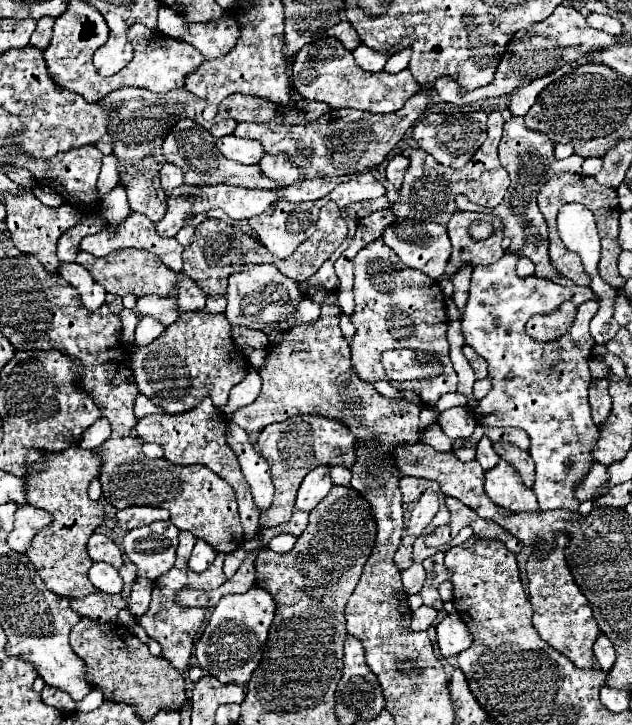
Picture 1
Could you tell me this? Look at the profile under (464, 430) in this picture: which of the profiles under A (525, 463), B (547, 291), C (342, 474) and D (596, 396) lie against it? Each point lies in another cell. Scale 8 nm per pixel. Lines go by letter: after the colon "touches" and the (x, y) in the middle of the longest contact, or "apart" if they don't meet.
A: apart
B: touches (470, 416)
C: apart
D: apart

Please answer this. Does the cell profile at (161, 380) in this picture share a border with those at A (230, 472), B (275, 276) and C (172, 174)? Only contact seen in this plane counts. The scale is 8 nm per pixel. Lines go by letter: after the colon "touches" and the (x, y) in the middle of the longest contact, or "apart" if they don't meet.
A: touches (195, 407)
B: touches (227, 319)
C: apart

